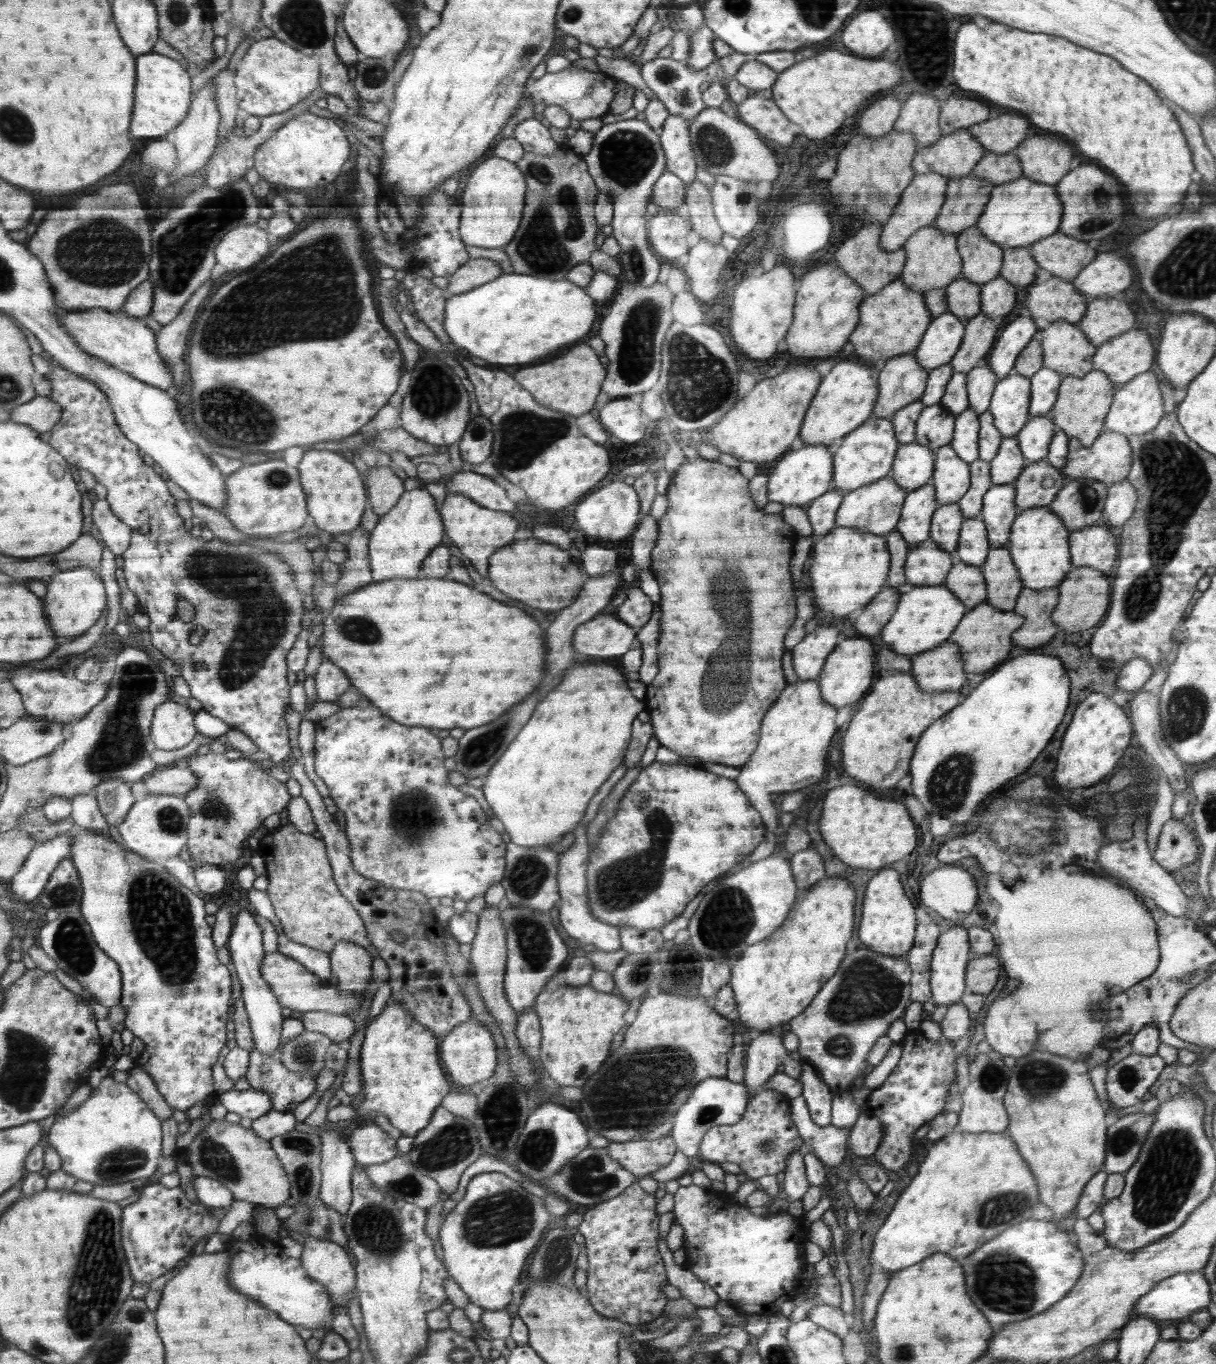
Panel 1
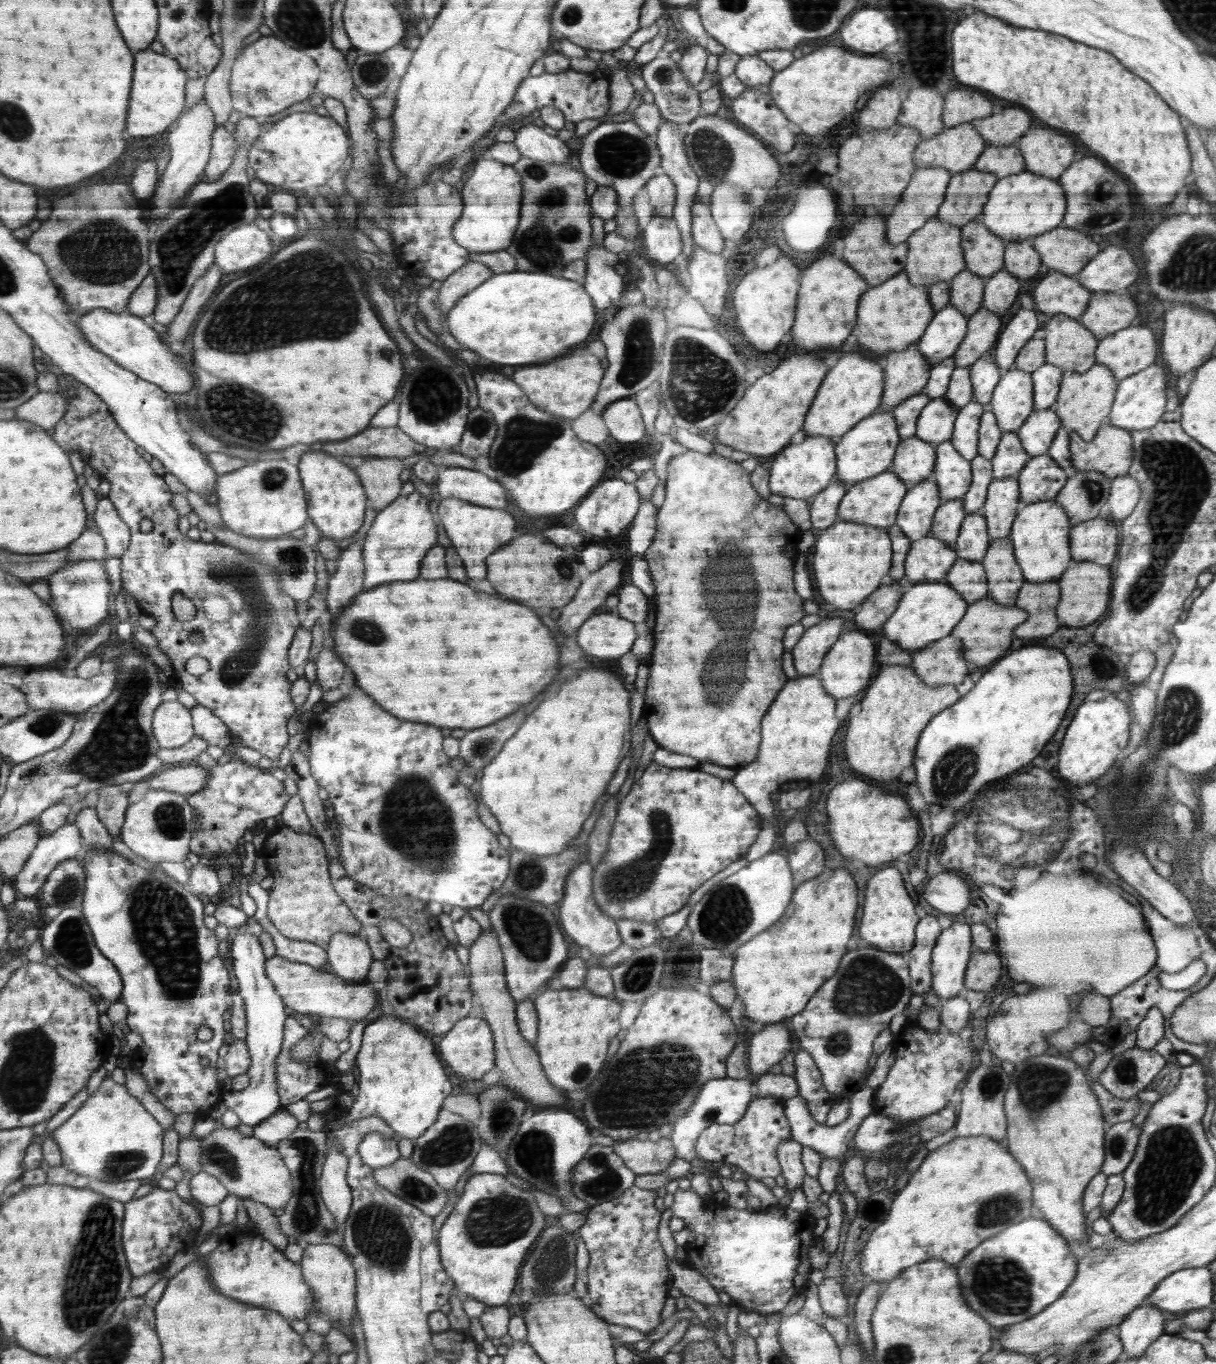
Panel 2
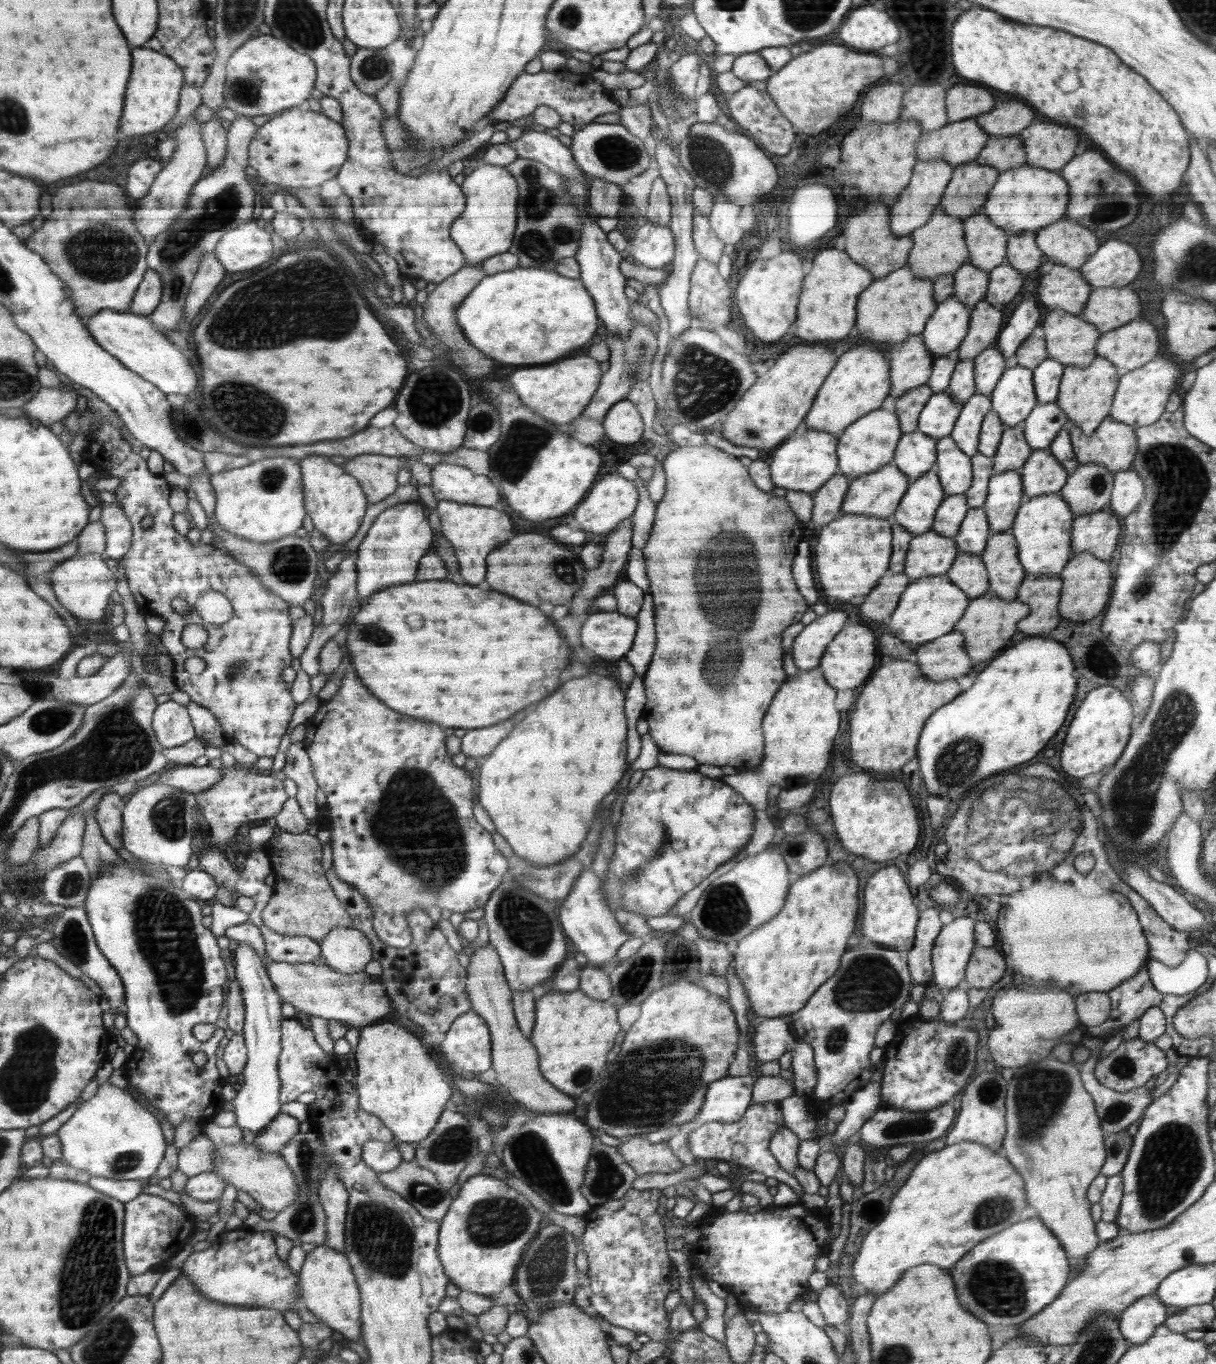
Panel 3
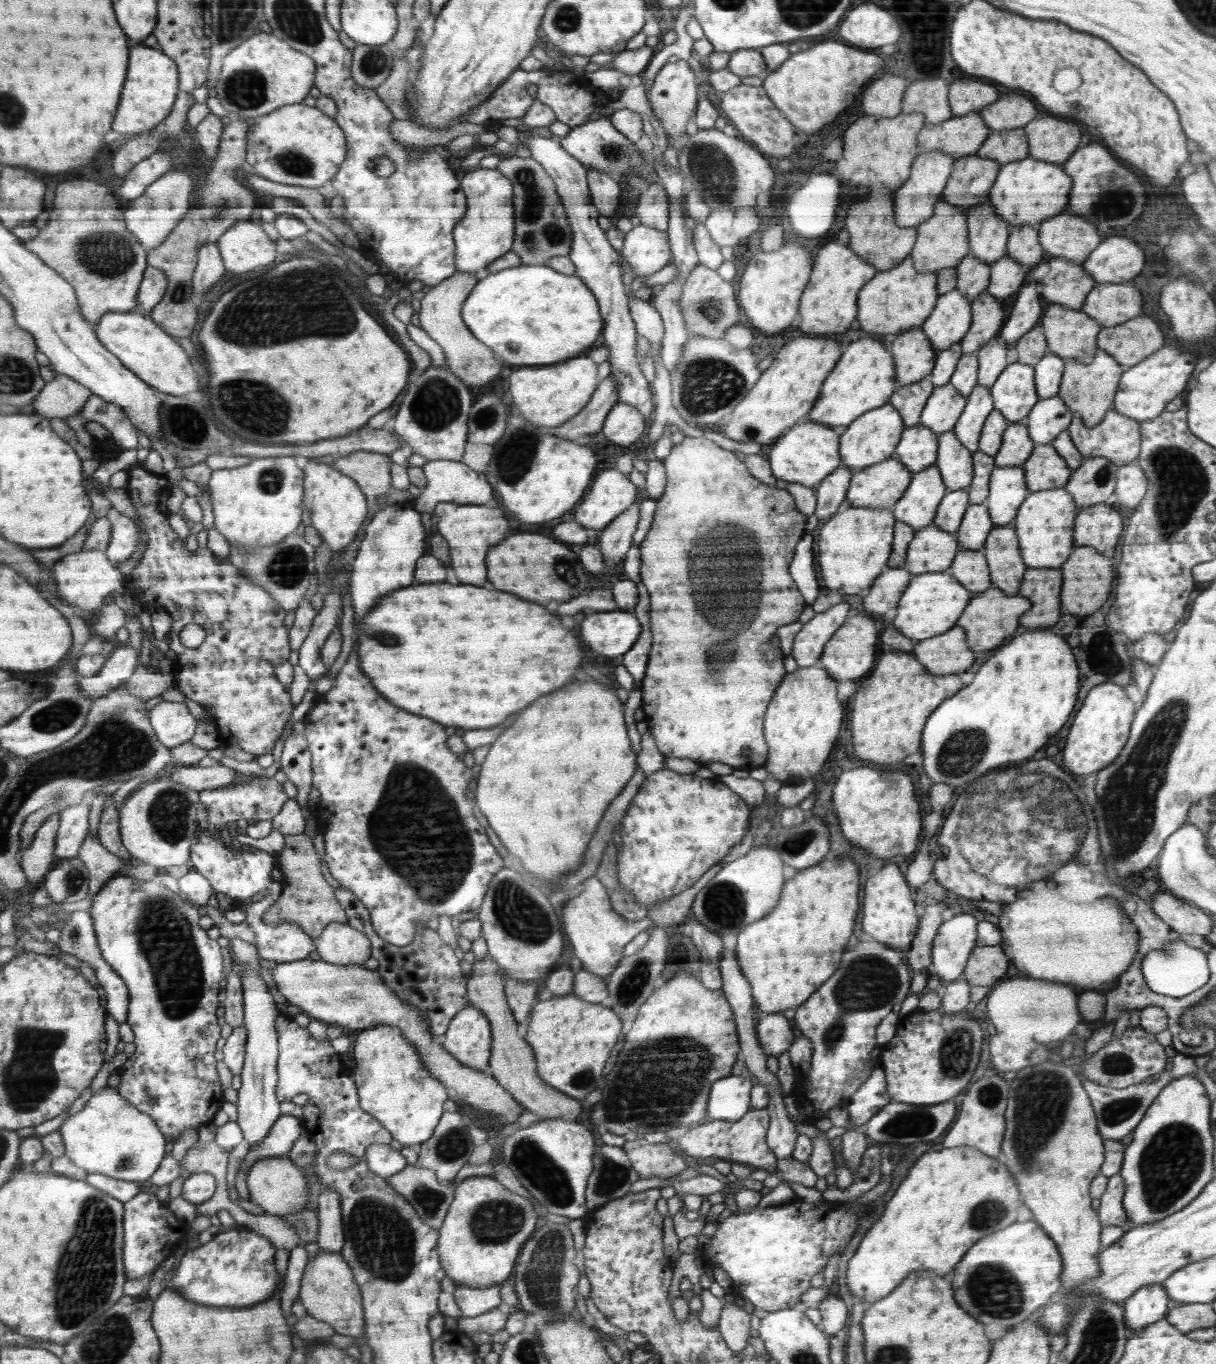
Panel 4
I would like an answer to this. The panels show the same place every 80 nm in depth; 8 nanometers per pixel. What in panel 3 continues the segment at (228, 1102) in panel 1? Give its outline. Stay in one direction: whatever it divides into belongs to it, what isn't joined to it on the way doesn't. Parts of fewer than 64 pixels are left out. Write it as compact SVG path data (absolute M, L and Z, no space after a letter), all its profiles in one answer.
M244 941L232 946L232 958L235 964L236 980L242 985L242 996L245 1003L244 1041L247 1050L247 1061L244 1070L244 1085L231 1100L236 1122L240 1128L247 1128L258 1134L266 1128L274 1117L281 1112L278 1063L281 1053L282 1000L276 987L268 976L256 950Z

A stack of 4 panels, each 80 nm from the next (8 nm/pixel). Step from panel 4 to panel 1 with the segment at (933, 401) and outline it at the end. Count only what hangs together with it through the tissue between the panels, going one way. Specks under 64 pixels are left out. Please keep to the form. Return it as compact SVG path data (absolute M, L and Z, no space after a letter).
M940 403L932 404L920 414L915 442L936 451L951 443L955 431L956 417Z

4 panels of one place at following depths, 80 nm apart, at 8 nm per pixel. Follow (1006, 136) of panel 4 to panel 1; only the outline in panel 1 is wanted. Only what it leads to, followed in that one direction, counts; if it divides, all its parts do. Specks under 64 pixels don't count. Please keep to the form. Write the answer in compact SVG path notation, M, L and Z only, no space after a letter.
M986 151L971 174L989 180L995 186L1023 176L1020 159L1012 151L1007 154Z

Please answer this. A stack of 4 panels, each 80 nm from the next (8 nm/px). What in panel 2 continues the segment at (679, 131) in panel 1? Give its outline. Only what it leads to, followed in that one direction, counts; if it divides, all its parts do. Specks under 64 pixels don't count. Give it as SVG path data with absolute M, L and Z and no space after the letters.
M664 120L660 125L660 128L658 128L655 137L657 141L657 147L660 149L662 157L662 169L664 169L664 172L670 176L677 190L676 204L674 205L674 212L672 217L675 221L677 221L678 228L681 229L682 240L684 241L684 250L681 252L681 254L684 254L684 258L686 258L686 264L688 264L689 260L691 259L693 248L695 247L695 245L691 242L691 206L693 200L695 199L695 195L697 194L699 178L690 166L687 150L685 149L684 138L681 139L678 131L676 131L675 125L676 124L674 124L672 121Z

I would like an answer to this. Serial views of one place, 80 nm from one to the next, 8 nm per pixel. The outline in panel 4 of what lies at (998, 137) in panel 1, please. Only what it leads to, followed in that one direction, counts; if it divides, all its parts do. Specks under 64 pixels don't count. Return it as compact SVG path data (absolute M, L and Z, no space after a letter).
M1019 92L1004 94L997 103L989 104L979 111L982 120L992 131L1005 131L1025 127L1038 116L1034 102Z

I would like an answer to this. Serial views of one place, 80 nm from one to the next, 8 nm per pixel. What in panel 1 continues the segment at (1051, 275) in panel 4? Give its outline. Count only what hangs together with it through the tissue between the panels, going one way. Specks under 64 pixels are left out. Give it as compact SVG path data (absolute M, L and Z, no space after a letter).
M1052 276L1044 284L1036 284L1031 288L1026 308L1034 321L1044 318L1052 324L1062 320L1077 325L1088 311L1089 301L1075 285Z

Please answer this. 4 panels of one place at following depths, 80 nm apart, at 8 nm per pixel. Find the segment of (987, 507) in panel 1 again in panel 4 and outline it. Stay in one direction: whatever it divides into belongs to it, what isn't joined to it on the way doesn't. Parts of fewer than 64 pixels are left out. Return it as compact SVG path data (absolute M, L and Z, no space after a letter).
M1022 465L996 467L991 472L989 495L985 498L993 526L1006 526L1014 522L1019 507L1029 494L1026 472Z

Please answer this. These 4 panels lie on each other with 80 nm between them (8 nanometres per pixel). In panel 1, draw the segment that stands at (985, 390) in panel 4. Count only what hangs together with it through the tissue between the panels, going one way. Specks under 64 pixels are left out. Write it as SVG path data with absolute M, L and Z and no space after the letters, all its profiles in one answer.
M967 408L956 417L956 431L949 445L968 464L978 459L979 414L975 410Z

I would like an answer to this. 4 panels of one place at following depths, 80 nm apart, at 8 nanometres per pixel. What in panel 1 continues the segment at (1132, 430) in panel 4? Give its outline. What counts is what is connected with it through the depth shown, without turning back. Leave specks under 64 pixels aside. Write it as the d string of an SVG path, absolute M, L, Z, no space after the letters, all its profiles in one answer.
M1102 432L1101 436L1086 448L1077 438L1069 439L1069 453L1066 464L1060 469L1066 481L1076 478L1093 478L1109 487L1127 478L1131 469L1132 449L1126 436L1116 432Z

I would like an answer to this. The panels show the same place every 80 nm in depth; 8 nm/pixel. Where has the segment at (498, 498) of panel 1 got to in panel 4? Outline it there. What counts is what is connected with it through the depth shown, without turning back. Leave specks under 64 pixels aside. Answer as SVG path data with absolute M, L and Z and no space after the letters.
M448 459L428 461L422 466L427 478L427 485L421 489L421 494L411 501L418 512L428 516L435 510L437 503L451 502L456 504L486 504L492 500L492 486L486 482L484 474L472 472L470 468L460 462Z

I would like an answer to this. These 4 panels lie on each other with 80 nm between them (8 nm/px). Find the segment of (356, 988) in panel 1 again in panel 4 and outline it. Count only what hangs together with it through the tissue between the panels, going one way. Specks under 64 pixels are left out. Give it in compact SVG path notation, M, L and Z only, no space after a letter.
M330 923L318 939L318 954L330 964L360 964L370 958L370 942L350 924Z

